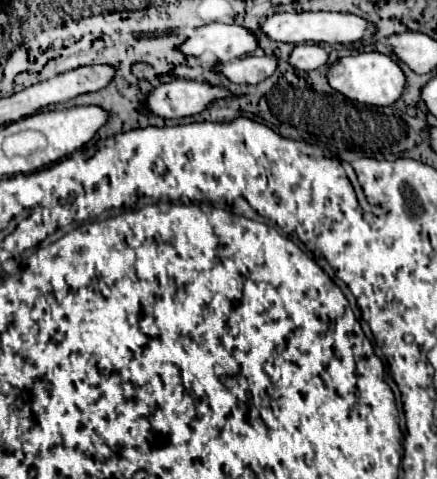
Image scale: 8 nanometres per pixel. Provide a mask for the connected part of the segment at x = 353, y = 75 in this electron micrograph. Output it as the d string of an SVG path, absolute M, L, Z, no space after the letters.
M359 53L353 57L343 57L329 69L329 85L341 91L347 99L359 101L365 105L393 105L405 93L405 73L401 71L399 63L383 53Z

